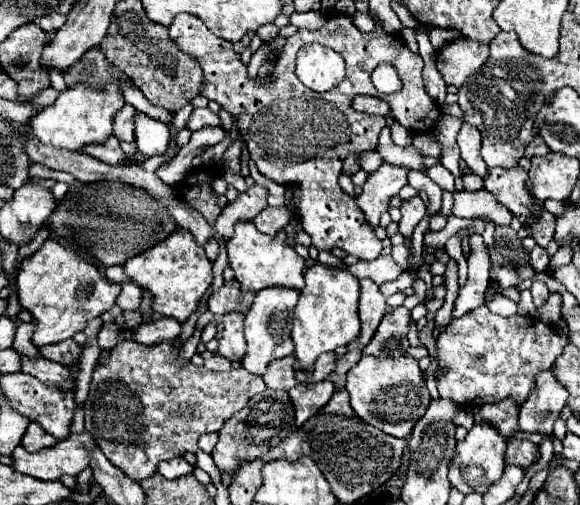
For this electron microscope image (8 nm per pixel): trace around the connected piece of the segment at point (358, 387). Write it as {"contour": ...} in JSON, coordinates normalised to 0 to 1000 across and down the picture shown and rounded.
{"contour":[[[709,703],[691,707],[622,707],[622,715],[598,739],[598,762],[605,806],[636,842],[657,850],[667,861],[702,869],[712,842],[733,822],[743,782],[726,747],[719,711]]]}

